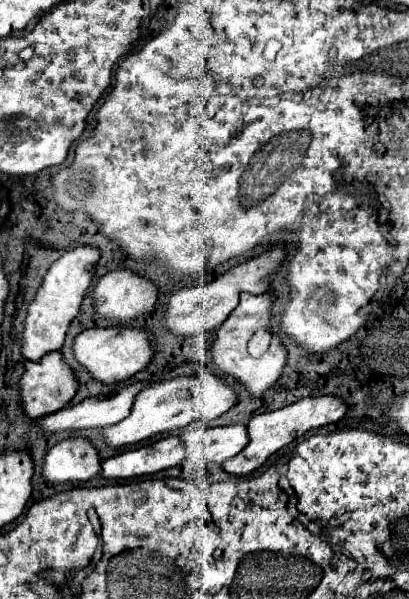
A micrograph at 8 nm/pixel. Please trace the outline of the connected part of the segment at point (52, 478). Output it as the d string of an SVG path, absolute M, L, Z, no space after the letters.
M66 438L46 454L44 478L48 482L86 482L96 474L100 474L100 456L88 438Z

